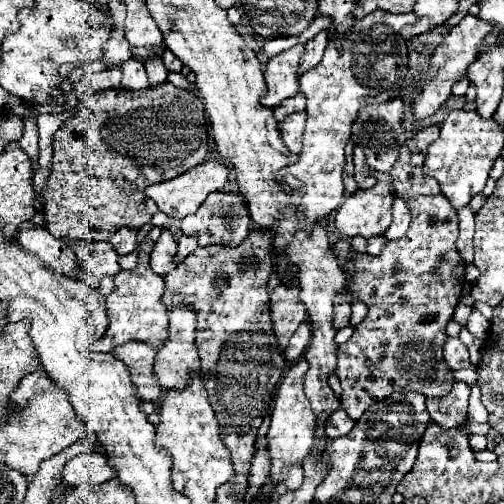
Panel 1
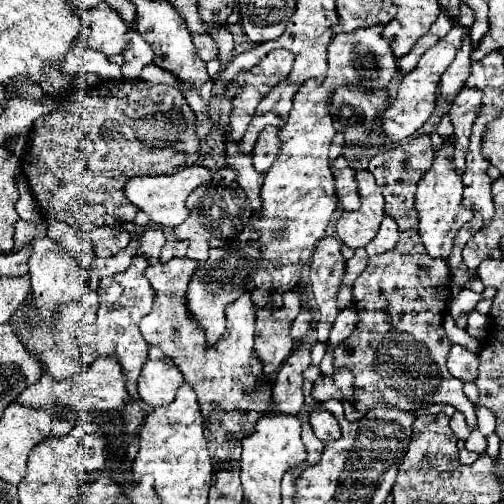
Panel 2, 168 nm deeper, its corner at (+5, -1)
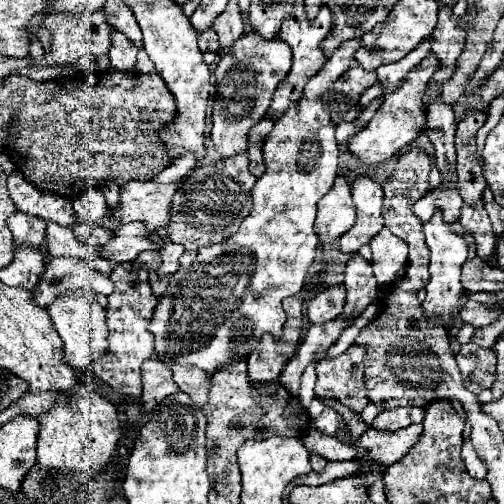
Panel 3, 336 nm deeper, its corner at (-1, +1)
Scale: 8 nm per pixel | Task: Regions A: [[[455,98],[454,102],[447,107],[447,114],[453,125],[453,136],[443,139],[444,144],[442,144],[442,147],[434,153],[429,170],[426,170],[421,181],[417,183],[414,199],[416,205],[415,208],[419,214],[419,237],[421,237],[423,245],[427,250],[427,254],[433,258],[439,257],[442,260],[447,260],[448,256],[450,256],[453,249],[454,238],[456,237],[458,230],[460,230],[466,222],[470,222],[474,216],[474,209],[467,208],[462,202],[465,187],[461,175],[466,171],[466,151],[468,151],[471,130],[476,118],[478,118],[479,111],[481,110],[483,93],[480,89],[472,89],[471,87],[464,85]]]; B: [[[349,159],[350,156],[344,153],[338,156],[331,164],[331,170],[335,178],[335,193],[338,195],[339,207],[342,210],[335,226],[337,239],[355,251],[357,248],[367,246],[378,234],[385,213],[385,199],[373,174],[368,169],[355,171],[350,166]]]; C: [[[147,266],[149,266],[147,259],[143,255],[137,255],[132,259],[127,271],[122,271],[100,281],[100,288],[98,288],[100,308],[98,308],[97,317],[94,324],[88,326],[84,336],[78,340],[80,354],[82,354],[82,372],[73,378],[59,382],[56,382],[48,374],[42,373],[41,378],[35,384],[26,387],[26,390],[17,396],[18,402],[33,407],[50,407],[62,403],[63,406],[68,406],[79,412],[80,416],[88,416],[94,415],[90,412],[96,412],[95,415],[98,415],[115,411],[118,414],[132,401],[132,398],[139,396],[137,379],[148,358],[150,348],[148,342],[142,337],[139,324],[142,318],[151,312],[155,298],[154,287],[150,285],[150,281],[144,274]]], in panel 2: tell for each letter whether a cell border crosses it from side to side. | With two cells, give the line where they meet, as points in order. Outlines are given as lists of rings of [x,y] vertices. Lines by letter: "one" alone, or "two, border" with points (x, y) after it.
A: two, border (453, 134), (454, 168), (460, 175)
B: two, border (356, 171), (354, 176), (357, 183), (360, 205), (356, 209), (342, 211)
C: two, border (82, 370), (102, 354), (114, 355), (121, 366), (122, 377), (131, 398)

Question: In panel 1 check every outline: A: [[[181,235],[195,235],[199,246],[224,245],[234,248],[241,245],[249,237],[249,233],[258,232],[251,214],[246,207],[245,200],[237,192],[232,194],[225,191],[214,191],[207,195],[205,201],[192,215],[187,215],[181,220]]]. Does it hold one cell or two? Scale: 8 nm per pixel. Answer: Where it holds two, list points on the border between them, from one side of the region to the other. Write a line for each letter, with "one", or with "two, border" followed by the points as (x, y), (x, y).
A: one

